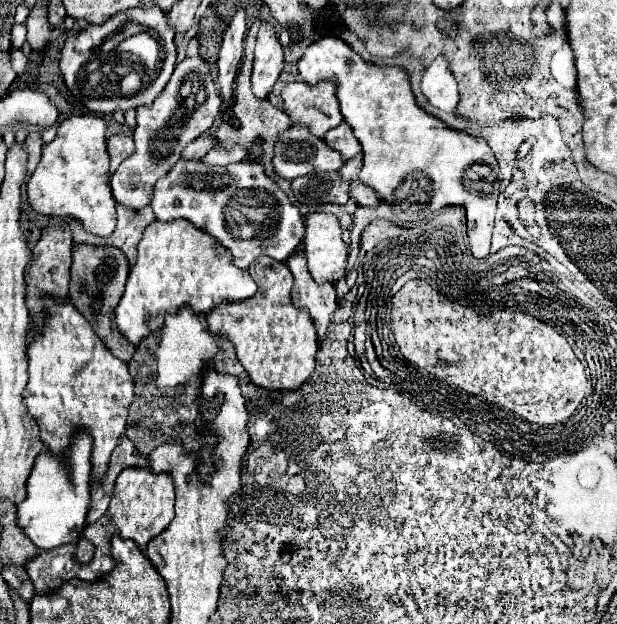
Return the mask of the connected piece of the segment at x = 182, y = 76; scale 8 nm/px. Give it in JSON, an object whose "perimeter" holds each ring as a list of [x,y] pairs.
{"perimeter":[[[201,56],[185,58],[175,66],[175,72],[153,102],[151,108],[137,110],[137,128],[135,136],[135,152],[129,160],[121,162],[117,172],[111,176],[111,190],[117,202],[125,204],[131,210],[139,210],[149,204],[155,182],[165,176],[175,160],[181,158],[181,150],[207,132],[215,118],[221,112],[221,96],[215,90],[215,82],[209,70],[209,64]]]}

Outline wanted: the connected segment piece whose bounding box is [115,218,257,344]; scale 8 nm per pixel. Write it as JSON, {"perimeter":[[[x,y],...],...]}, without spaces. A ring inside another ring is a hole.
{"perimeter":[[[153,220],[139,242],[139,256],[129,272],[125,292],[115,308],[115,322],[123,336],[137,344],[147,334],[161,328],[165,314],[177,312],[183,304],[189,304],[197,314],[211,312],[219,302],[235,302],[251,298],[257,292],[257,284],[247,270],[233,264],[231,254],[223,252],[207,232],[199,232],[189,220],[161,222]]]}

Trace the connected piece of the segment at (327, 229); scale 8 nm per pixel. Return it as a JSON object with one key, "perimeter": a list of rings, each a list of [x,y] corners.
{"perimeter":[[[315,212],[305,220],[307,234],[303,250],[315,282],[337,282],[347,272],[349,250],[341,238],[341,224],[335,214]]]}

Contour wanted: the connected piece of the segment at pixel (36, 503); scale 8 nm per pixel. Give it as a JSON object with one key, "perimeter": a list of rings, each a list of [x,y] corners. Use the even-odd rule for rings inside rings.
{"perimeter":[[[77,430],[71,436],[71,444],[67,446],[67,452],[63,454],[51,454],[49,450],[39,454],[35,458],[31,476],[27,480],[27,498],[17,504],[17,524],[25,530],[25,534],[33,540],[33,544],[41,550],[51,550],[57,546],[65,546],[71,542],[77,542],[83,528],[85,518],[91,506],[91,450],[93,450],[93,438],[87,430]]]}

